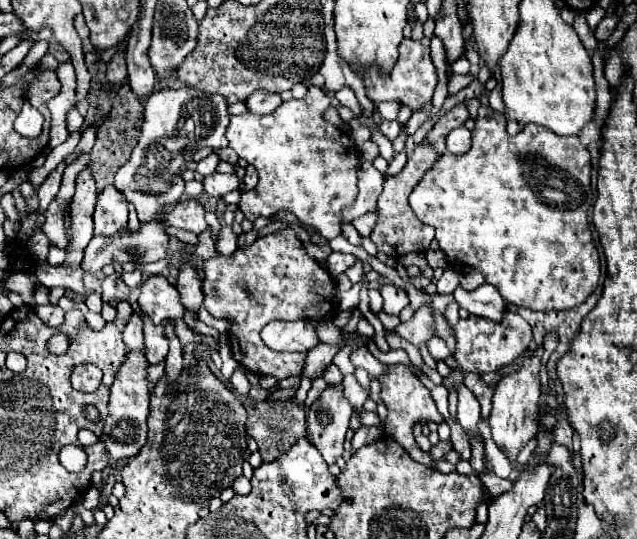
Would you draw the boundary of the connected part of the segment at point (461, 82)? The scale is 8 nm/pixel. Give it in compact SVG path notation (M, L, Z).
M453 74L451 78L449 78L449 84L447 84L447 88L449 88L449 94L457 94L459 90L463 90L467 84L471 84L473 82L473 76L471 74L467 74L467 76L457 76L457 74Z

